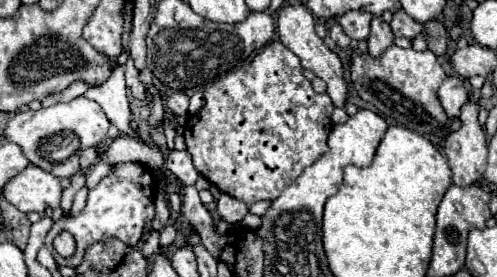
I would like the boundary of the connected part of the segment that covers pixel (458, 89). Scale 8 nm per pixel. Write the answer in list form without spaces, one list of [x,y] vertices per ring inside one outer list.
[[[446,78],[442,82],[442,86],[438,88],[438,100],[440,100],[440,106],[444,108],[444,112],[448,114],[448,118],[454,120],[460,114],[460,106],[468,100],[468,90],[462,80]]]

